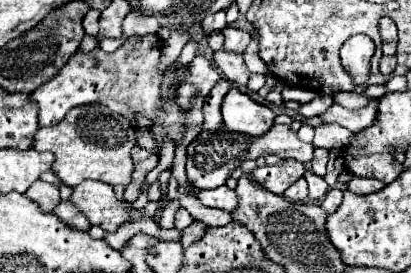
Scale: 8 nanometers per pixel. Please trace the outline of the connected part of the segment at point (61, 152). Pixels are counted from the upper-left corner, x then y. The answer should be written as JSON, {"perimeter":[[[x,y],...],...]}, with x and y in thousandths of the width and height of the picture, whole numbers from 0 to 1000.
{"perimeter":[[[204,385],[180,392],[141,458],[107,465],[83,502],[92,553],[122,553],[136,575],[127,626],[146,663],[170,685],[195,678],[204,656],[234,656],[263,678],[311,678],[326,590],[316,575],[321,538],[331,531],[331,487],[307,429],[248,392],[248,385]]]}

